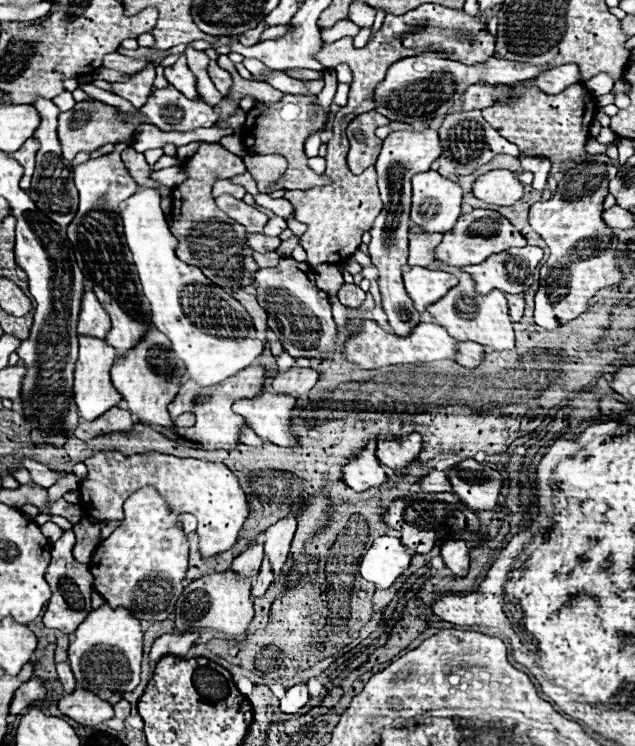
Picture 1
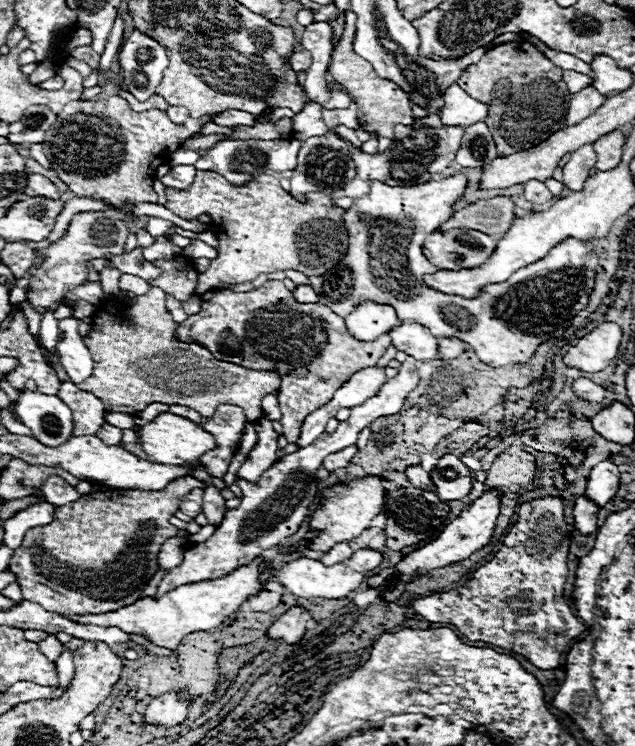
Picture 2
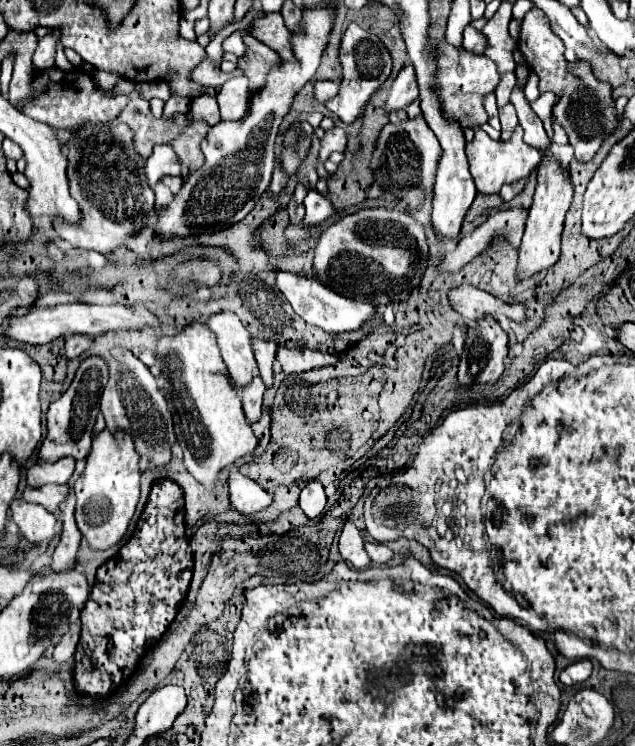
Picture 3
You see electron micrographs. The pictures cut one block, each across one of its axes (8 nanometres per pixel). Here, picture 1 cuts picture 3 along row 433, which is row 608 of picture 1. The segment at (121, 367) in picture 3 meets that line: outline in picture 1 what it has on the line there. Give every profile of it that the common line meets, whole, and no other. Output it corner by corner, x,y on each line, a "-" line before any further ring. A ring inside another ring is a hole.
142,488
134,492
124,502
124,514
126,518
120,522
120,526
96,548
90,560
90,572
94,574
94,590
102,594
102,598
108,602
110,608
128,608
134,618
148,620
148,622
162,622
168,618
170,612
174,612
174,604
178,596
182,594
184,586
184,572
188,568
188,542
180,526
176,526
176,512
170,512
162,496
154,488

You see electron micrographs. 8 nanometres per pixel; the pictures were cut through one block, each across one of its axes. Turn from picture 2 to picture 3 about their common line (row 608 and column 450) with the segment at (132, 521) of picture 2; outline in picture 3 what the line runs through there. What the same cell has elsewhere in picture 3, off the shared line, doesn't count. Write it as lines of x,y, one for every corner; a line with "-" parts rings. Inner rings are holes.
442,42
438,66
440,66
440,70
434,78
434,82
436,82
436,90
440,92
444,116
458,120
462,128
480,128
484,122
488,122
488,116
482,106
482,98
488,92
494,92
494,88
498,86
500,76
494,68
494,62
486,60
484,54
478,56
478,54
466,52
464,48
456,50
454,46

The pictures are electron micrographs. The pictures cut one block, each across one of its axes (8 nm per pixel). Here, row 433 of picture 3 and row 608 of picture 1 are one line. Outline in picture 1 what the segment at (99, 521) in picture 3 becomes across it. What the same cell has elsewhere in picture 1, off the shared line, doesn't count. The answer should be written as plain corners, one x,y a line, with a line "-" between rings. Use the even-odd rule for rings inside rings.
104,604
92,610
90,616
74,632
74,640
68,648
68,662
76,676
78,686
94,692
102,700
112,694
132,692
140,682
140,662
142,662
142,632
140,622
130,616
126,608
112,610

